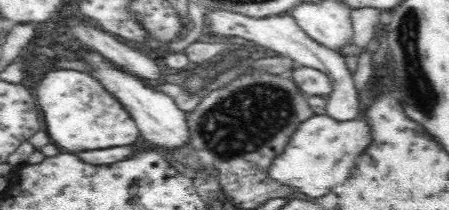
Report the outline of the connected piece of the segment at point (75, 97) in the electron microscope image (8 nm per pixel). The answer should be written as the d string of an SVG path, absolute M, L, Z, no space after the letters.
M64 69L48 72L32 93L44 114L50 140L60 146L60 150L64 148L63 152L128 146L134 144L140 136L132 118L126 116L120 103L116 104L116 98L108 96L108 92L98 86L98 80L94 80L88 73Z

